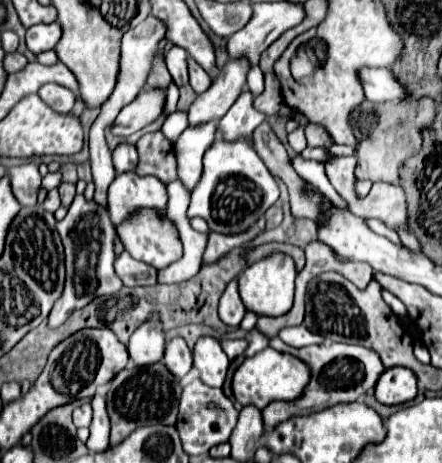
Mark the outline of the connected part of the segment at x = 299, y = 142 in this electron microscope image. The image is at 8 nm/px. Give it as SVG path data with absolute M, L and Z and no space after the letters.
M300 123L300 129L294 129L288 133L288 145L296 151L302 153L306 149L306 137L304 137L304 123Z

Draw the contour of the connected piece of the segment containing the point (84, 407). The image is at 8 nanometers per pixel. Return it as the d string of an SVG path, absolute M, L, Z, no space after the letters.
M86 401L74 409L74 425L76 427L90 427L90 423L92 423L92 407Z

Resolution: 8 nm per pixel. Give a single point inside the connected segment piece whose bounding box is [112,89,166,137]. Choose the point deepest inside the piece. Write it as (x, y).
(146, 107)

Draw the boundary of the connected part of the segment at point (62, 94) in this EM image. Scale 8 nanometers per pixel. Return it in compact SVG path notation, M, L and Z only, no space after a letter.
M46 83L38 89L38 97L56 113L60 115L66 115L70 113L70 109L74 107L74 101L76 101L76 95L62 87L62 85L56 85L56 83Z

